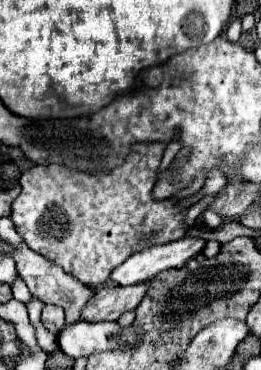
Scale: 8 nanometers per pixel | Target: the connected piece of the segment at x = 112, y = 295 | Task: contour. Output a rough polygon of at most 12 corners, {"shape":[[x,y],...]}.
{"shape":[[146,283],[100,287],[84,321],[116,321],[136,309]]}

